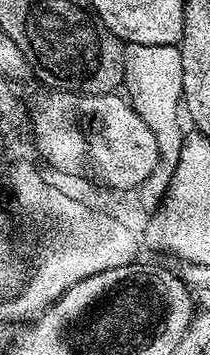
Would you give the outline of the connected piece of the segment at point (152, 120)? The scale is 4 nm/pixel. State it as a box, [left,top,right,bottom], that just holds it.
[122,44,185,205]

